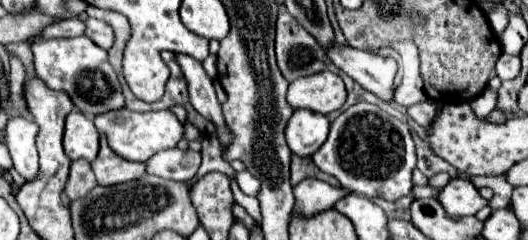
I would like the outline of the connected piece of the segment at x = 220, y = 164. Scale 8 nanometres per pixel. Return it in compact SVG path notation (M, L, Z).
M215 134L207 135L202 140L202 162L197 174L188 184L196 183L202 176L211 171L218 171L226 174L230 180L236 175L231 165L222 158L222 149Z

